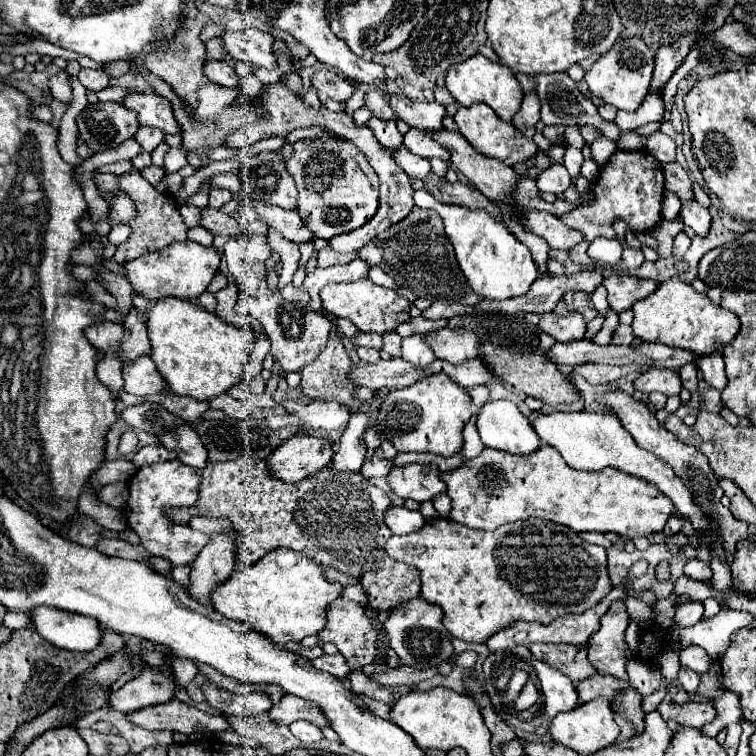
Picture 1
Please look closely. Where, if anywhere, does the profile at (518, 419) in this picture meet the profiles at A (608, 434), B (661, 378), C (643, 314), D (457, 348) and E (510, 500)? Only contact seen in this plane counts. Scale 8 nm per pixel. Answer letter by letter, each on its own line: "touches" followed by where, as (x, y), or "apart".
A: touches (535, 432)
B: apart
C: apart
D: apart
E: touches (512, 452)

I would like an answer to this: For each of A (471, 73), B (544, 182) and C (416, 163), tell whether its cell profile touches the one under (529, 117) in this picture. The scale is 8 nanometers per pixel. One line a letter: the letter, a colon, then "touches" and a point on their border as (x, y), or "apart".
A: touches (519, 108)
B: apart
C: apart

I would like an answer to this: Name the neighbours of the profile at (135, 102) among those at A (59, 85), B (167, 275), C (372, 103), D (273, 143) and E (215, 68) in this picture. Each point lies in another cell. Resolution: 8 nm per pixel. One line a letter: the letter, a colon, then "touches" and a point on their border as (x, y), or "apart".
A: apart
B: apart
C: apart
D: apart
E: apart

